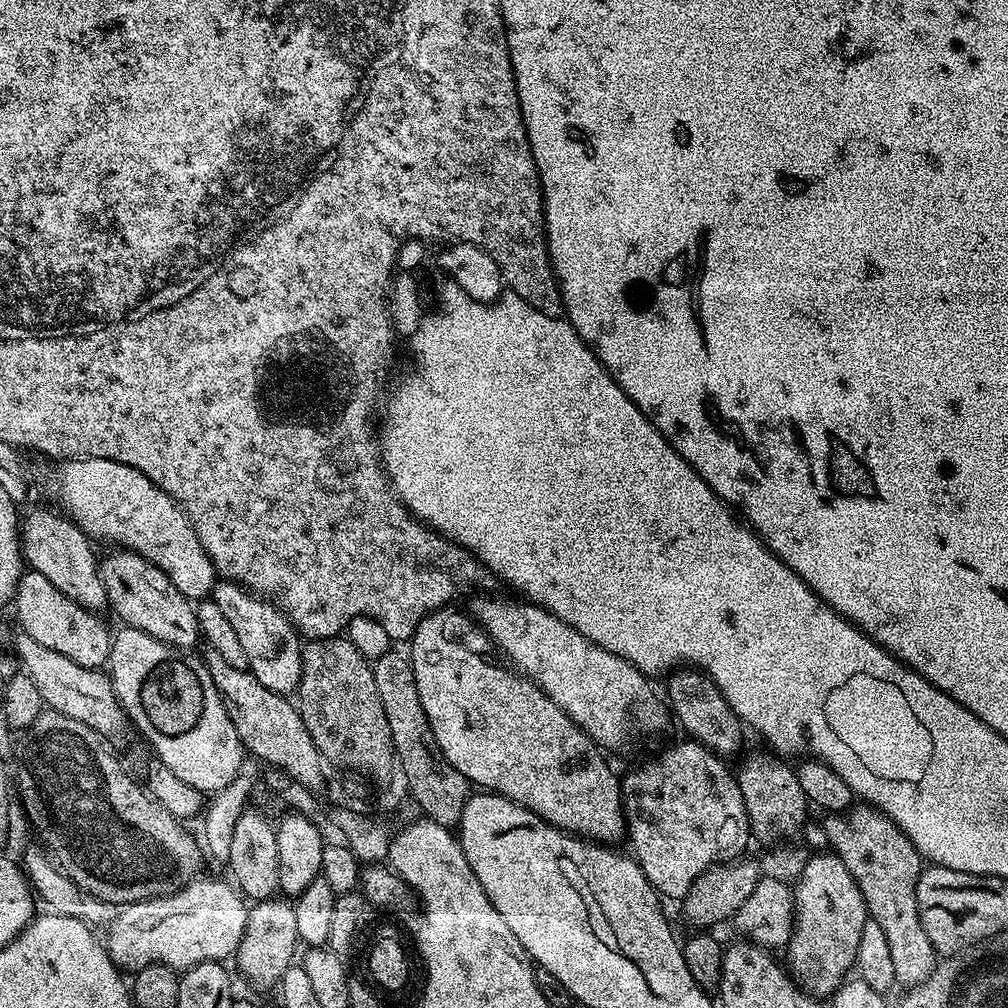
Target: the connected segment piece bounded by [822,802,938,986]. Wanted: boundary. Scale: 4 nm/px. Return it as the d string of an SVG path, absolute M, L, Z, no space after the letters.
M860 802L846 812L834 812L825 817L822 825L828 848L842 858L850 876L858 882L869 917L882 926L886 942L890 942L896 984L915 986L931 981L938 954L930 938L926 938L926 930L922 930L922 918L918 918L916 887L922 871L920 851L887 814L867 803Z

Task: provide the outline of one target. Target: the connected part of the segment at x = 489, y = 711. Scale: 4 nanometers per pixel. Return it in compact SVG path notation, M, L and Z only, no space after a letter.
M445 606L436 609L435 612L428 613L424 621L416 627L416 632L410 641L410 659L414 670L414 682L418 686L418 698L422 698L422 710L426 710L426 718L438 746L442 750L444 759L454 766L469 782L469 785L485 792L491 792L497 796L505 796L508 800L513 800L518 806L530 810L538 818L542 818L547 824L552 824L556 828L561 828L564 832L571 832L585 840L590 840L605 846L619 845L619 840L623 841L626 836L626 825L624 823L624 798L620 795L622 783L619 775L612 773L610 765L604 761L605 753L601 751L595 740L591 740L584 733L583 728L579 728L556 703L553 702L534 681L520 675L511 667L500 664L487 664L484 661L483 652L490 648L490 641L483 631L474 623L471 615L467 611L455 612L455 607Z

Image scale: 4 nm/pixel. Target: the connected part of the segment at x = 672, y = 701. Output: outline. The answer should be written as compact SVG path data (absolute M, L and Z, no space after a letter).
M684 666L673 671L667 680L666 703L671 715L675 719L677 716L681 726L688 731L685 733L696 743L706 746L721 758L729 758L728 756L734 755L744 740L745 729L742 727L740 719L734 714L734 710L730 710L730 702L726 702L726 698L722 698L722 690L718 690L718 686L714 686L714 682L707 674L692 666Z

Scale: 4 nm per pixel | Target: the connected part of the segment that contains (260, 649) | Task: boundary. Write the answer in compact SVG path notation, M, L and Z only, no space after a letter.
M221 579L212 587L210 599L218 604L223 616L234 626L238 639L242 642L243 653L248 659L248 671L266 686L281 694L292 694L299 689L302 674L302 637L287 616L263 596L249 592L243 584Z

